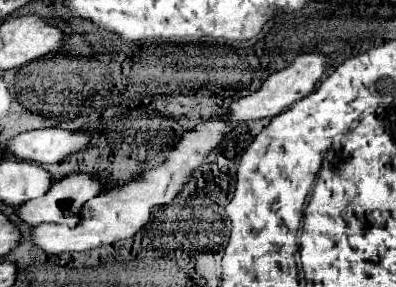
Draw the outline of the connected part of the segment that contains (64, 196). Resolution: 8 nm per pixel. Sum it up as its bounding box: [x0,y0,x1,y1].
[18,175,100,227]

